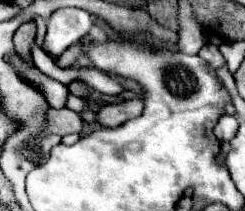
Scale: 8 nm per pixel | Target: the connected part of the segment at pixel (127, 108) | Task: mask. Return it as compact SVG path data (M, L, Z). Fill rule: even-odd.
M130 99L118 105L104 105L98 113L98 123L102 127L118 127L132 117L138 117L144 109L142 99Z

